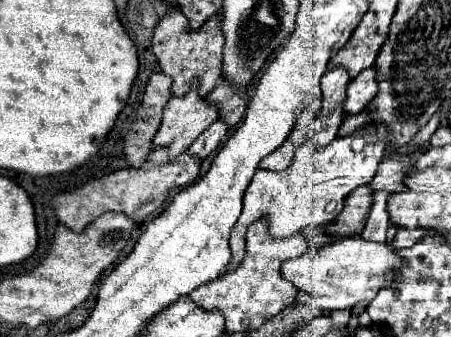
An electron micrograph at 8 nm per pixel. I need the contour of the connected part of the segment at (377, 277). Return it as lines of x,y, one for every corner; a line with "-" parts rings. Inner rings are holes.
349,237
333,241
317,251
305,251
295,259
285,261
281,267
281,275
299,291
305,291
313,297
329,299
327,305
331,307
327,307
325,311
335,311
353,309
357,303
371,301
379,293
379,289
389,287
389,283
393,283
395,271
403,263
405,261
387,243
369,243
361,237

